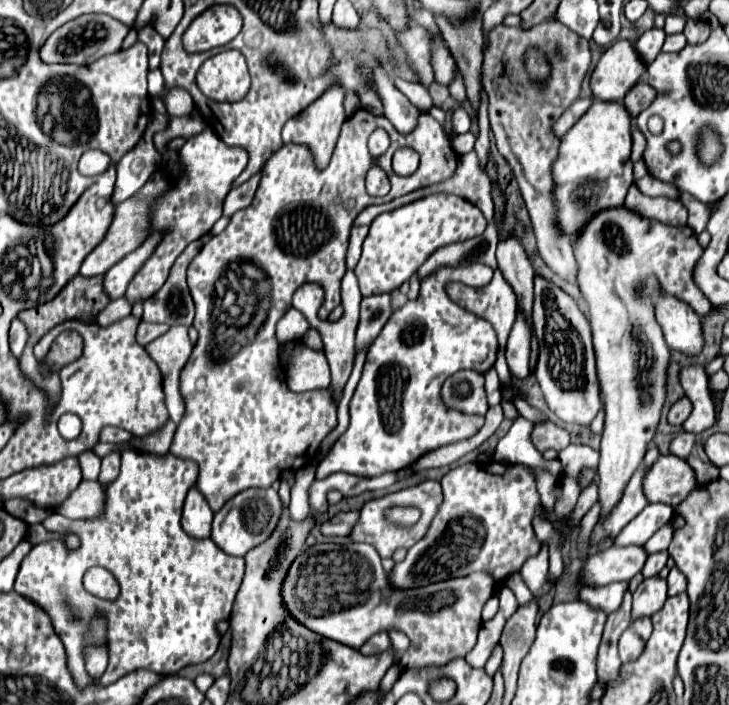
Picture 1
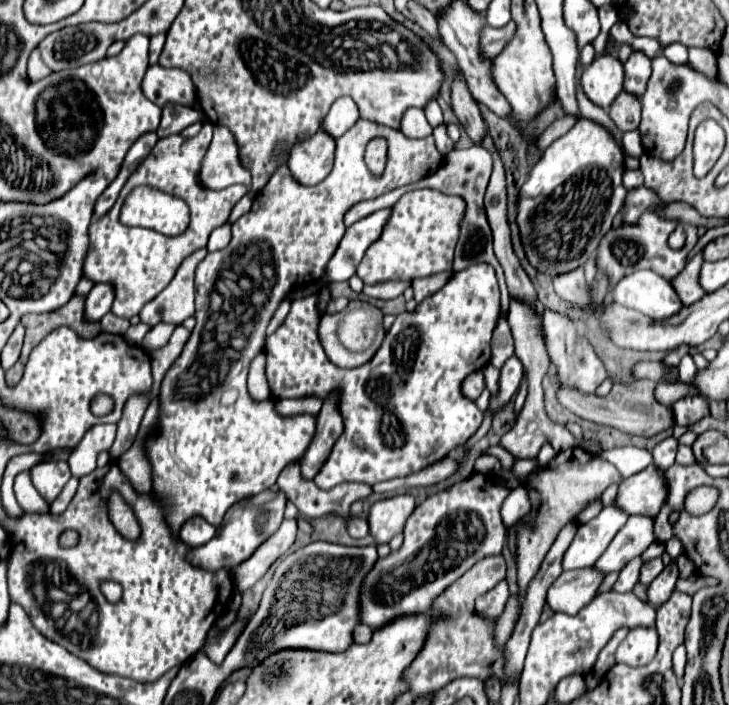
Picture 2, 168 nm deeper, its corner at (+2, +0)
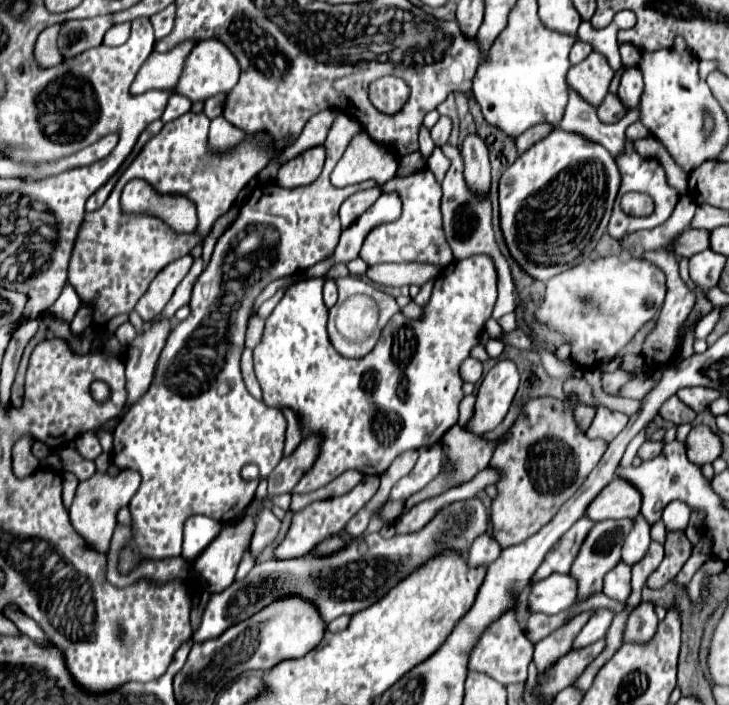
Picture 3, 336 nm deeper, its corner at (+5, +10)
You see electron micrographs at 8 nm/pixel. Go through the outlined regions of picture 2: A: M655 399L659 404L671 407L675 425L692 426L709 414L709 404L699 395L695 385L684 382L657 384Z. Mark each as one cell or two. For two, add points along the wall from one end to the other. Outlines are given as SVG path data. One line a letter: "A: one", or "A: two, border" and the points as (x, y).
A: two, border (699, 396), (685, 395), (679, 397), (671, 406)

